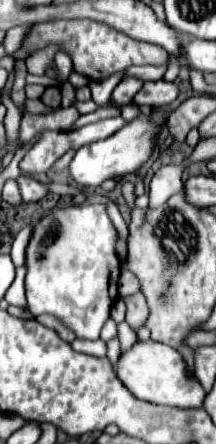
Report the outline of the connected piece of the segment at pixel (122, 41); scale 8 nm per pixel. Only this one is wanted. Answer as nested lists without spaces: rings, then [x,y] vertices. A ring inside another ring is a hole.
[[[55,20],[55,22],[33,24],[29,28],[29,32],[25,34],[21,48],[25,48],[29,54],[33,54],[49,44],[57,44],[63,52],[67,52],[73,60],[73,70],[89,80],[105,80],[111,74],[123,72],[129,66],[143,66],[143,64],[163,66],[169,56],[157,44],[133,40],[133,38],[129,38],[105,24],[93,22],[93,20]]]

